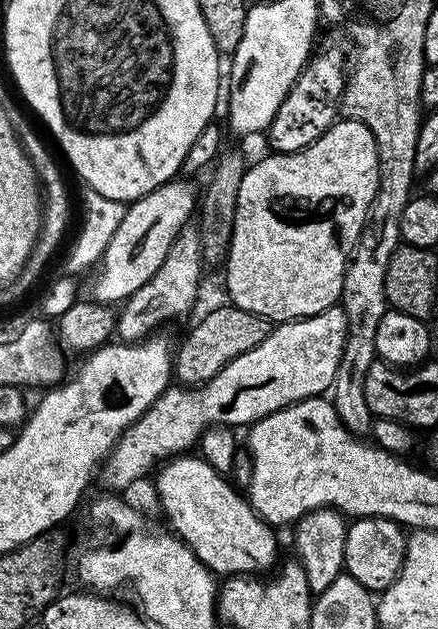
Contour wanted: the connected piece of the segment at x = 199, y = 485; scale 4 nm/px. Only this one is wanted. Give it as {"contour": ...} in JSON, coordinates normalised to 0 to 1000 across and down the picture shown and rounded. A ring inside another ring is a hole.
{"contour":[[[404,723],[377,731],[363,746],[354,754],[356,784],[377,819],[393,827],[400,852],[486,913],[575,914],[600,898],[632,897],[623,836],[548,792],[555,789],[505,747],[479,742],[454,723]]]}

